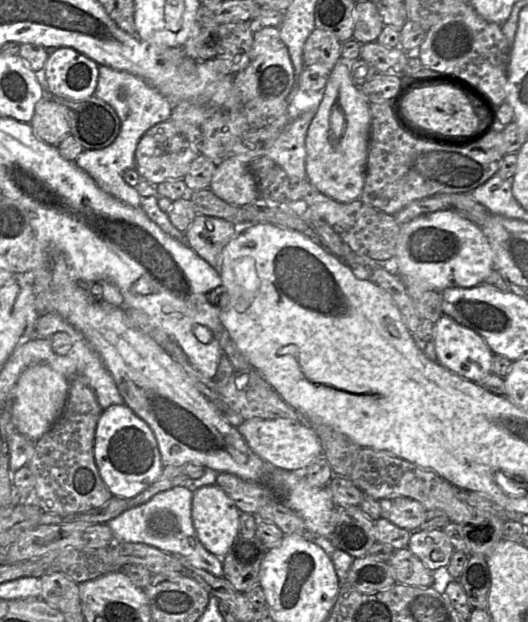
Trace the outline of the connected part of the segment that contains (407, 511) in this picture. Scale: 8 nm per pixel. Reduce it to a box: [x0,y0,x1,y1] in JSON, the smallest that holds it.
[378,497,426,532]

